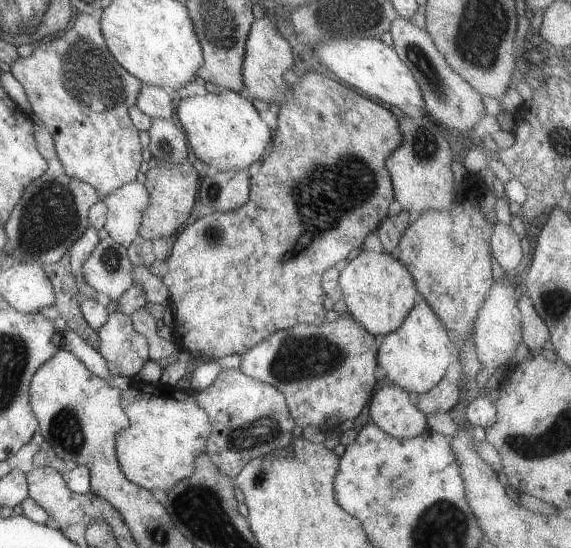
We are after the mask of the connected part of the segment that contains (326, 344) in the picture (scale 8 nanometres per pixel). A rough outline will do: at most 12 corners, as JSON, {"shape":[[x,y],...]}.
{"shape":[[351,315],[299,323],[240,370],[327,433],[371,399],[380,338]]}

